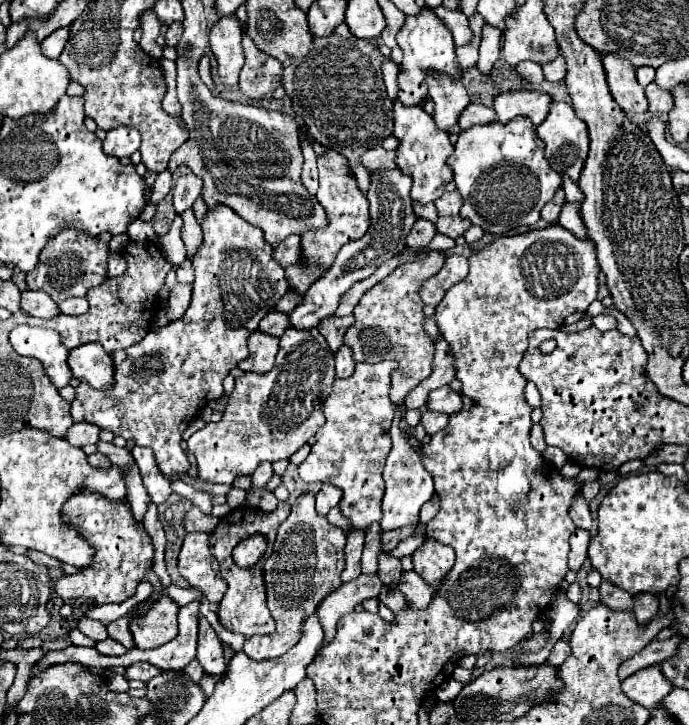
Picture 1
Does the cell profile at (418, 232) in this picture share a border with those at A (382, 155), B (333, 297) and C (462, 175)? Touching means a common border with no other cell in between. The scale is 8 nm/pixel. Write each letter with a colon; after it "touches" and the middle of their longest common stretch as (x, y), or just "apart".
A: apart
B: touches (409, 231)
C: apart

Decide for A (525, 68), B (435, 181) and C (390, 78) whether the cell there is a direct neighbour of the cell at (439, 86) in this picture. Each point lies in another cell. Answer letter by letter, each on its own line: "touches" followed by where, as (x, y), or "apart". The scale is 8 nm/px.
A: apart
B: touches (438, 126)
C: apart

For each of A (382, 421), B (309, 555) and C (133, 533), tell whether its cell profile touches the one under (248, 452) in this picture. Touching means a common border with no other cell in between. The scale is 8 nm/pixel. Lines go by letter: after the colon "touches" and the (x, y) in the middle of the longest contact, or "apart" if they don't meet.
A: touches (322, 408)
B: apart
C: apart

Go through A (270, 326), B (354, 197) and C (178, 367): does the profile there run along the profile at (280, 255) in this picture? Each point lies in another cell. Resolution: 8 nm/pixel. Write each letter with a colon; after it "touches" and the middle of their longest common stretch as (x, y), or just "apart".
A: apart
B: touches (299, 255)
C: touches (275, 259)

